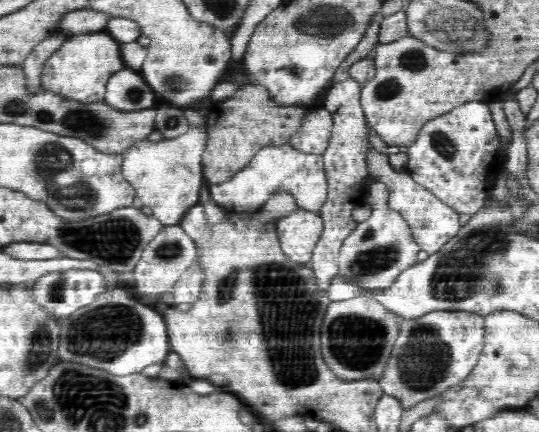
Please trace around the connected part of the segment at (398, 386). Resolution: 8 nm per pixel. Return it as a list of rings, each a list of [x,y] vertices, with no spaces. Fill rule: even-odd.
[[[433,311],[418,319],[404,319],[386,370],[379,378],[384,393],[398,397],[409,410],[465,380],[483,350],[484,320],[465,311]]]

